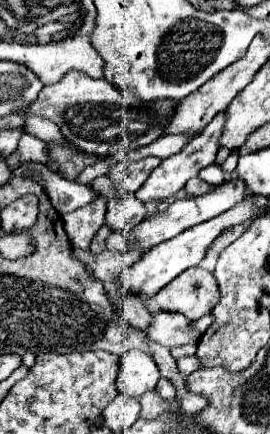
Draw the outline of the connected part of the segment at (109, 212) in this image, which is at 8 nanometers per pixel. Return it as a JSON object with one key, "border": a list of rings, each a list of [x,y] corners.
{"border":[[[108,176],[96,178],[91,186],[98,194],[106,196],[105,224],[108,224],[112,230],[118,232],[131,230],[146,216],[146,206],[133,193],[115,187]]]}

